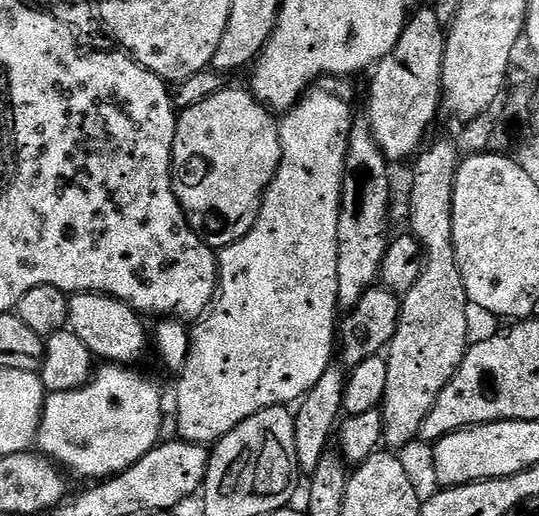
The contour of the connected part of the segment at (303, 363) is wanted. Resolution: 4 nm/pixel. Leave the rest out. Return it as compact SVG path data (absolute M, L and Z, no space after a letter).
M312 91L304 99L304 104L293 106L282 119L282 138L284 141L284 158L270 185L264 191L264 205L260 208L260 216L255 225L234 245L219 248L218 262L220 265L220 286L216 298L206 314L191 328L188 356L182 370L179 372L180 384L176 387L176 408L178 435L187 443L203 443L215 445L226 433L238 429L242 421L254 417L254 413L262 413L262 409L282 407L303 400L319 379L333 366L332 346L338 343L338 217L340 216L340 194L344 184L344 166L348 142L352 132L354 114L348 108L348 103L340 95L332 91Z

